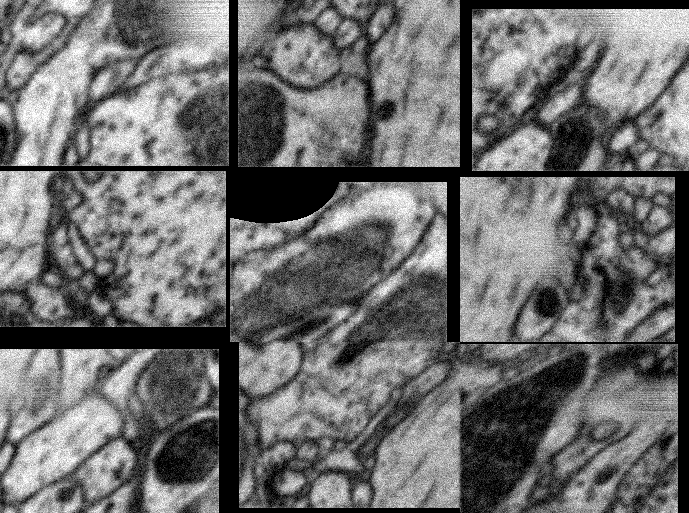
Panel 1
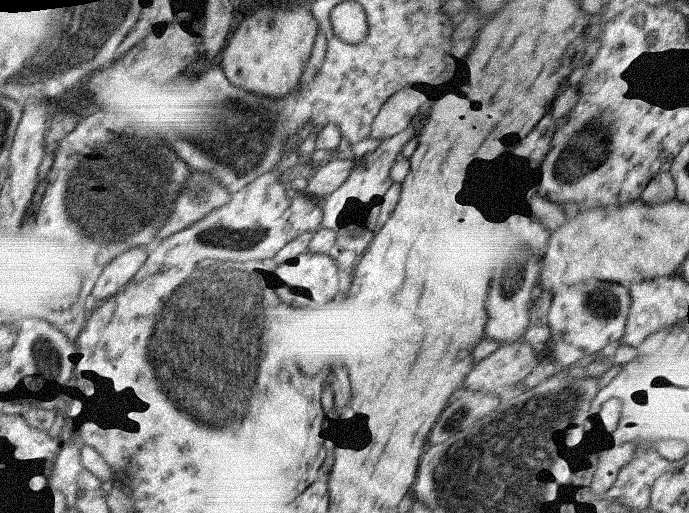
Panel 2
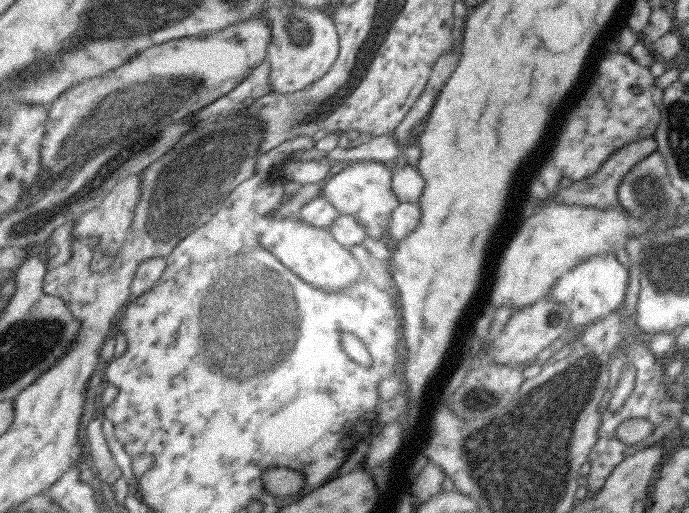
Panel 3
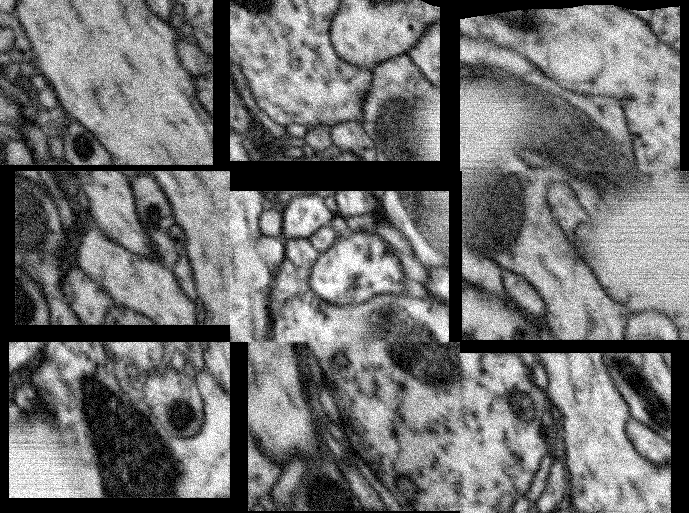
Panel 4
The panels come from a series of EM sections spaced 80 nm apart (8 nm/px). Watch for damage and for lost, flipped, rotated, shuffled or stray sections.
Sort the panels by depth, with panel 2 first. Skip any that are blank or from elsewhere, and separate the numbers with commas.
2, 3, 1, 4

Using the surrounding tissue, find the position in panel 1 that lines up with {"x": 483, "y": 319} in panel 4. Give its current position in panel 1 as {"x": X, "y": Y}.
{"x": 157, "y": 106}

